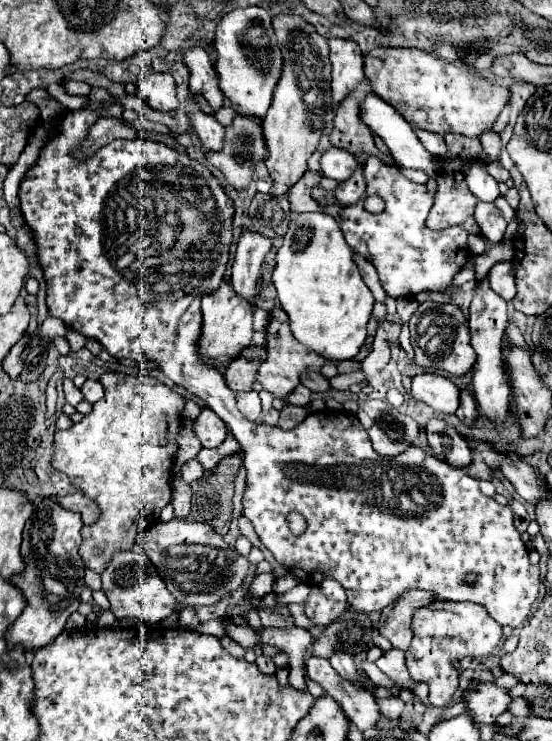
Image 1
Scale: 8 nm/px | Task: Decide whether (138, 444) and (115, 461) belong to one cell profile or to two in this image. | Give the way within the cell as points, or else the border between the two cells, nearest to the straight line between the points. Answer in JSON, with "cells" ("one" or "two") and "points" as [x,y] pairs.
{"cells":"one","points":[[128,451]]}

